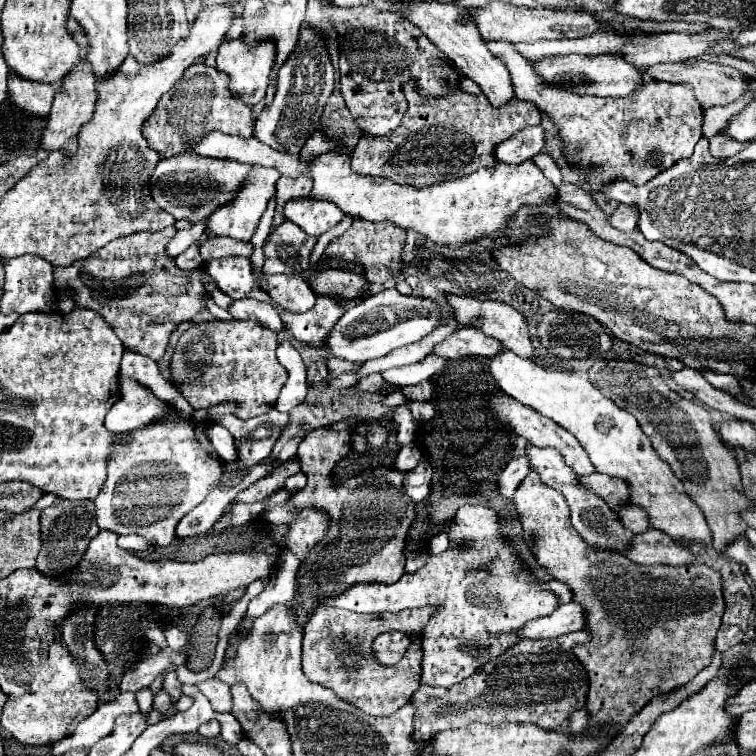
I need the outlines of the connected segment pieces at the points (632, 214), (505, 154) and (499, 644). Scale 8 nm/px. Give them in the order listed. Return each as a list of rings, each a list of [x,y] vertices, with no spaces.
[[[619,205],[615,209],[615,213],[609,219],[613,223],[613,227],[617,227],[619,231],[635,231],[637,223],[639,223],[639,211],[635,205]]]
[[[539,125],[523,127],[515,135],[505,139],[503,143],[499,143],[495,155],[497,155],[497,159],[501,159],[505,163],[519,163],[521,159],[531,159],[537,153],[541,153],[541,149],[545,145],[543,139],[545,139],[543,127],[539,127]]]
[[[463,505],[457,509],[449,527],[449,549],[445,553],[433,555],[419,571],[403,575],[397,583],[357,583],[349,587],[349,591],[345,589],[337,595],[325,595],[321,605],[341,607],[347,611],[399,611],[409,607],[435,607],[429,623],[421,633],[415,635],[423,651],[421,685],[451,689],[455,683],[481,671],[487,661],[497,659],[509,647],[513,647],[519,641],[519,627],[533,619],[551,615],[561,603],[557,595],[545,587],[545,581],[525,565],[519,551],[513,547],[511,537],[501,533],[501,523],[495,511],[483,505]]]

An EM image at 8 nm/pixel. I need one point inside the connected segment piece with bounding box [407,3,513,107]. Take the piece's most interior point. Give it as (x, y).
(450, 27)

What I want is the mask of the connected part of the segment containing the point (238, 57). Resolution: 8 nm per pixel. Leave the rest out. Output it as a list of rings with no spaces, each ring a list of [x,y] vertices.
[[[237,37],[227,43],[227,49],[219,49],[217,69],[231,77],[231,91],[235,95],[239,95],[247,105],[257,105],[265,97],[275,55],[277,55],[277,45],[275,45],[275,39],[271,37],[259,39],[259,41],[247,41],[245,37]]]

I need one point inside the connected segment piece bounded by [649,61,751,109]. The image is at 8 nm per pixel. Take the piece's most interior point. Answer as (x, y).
(715, 84)

